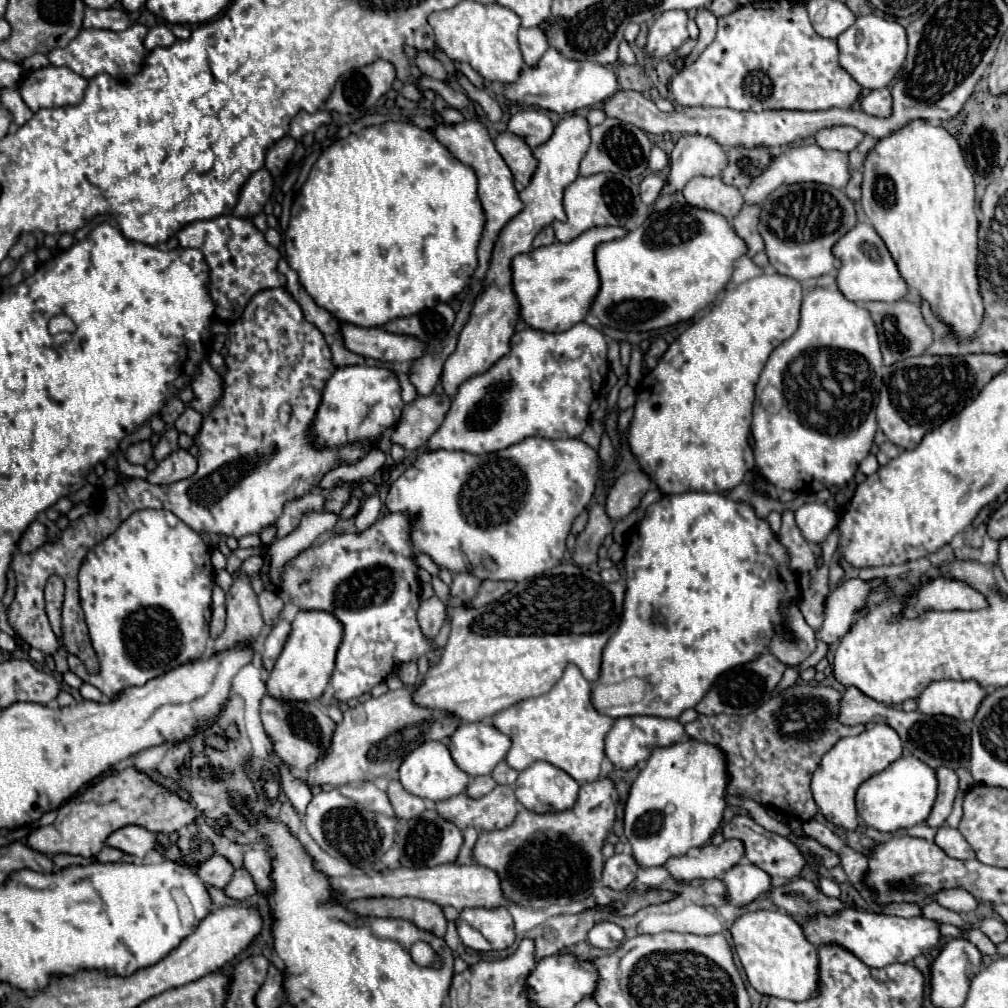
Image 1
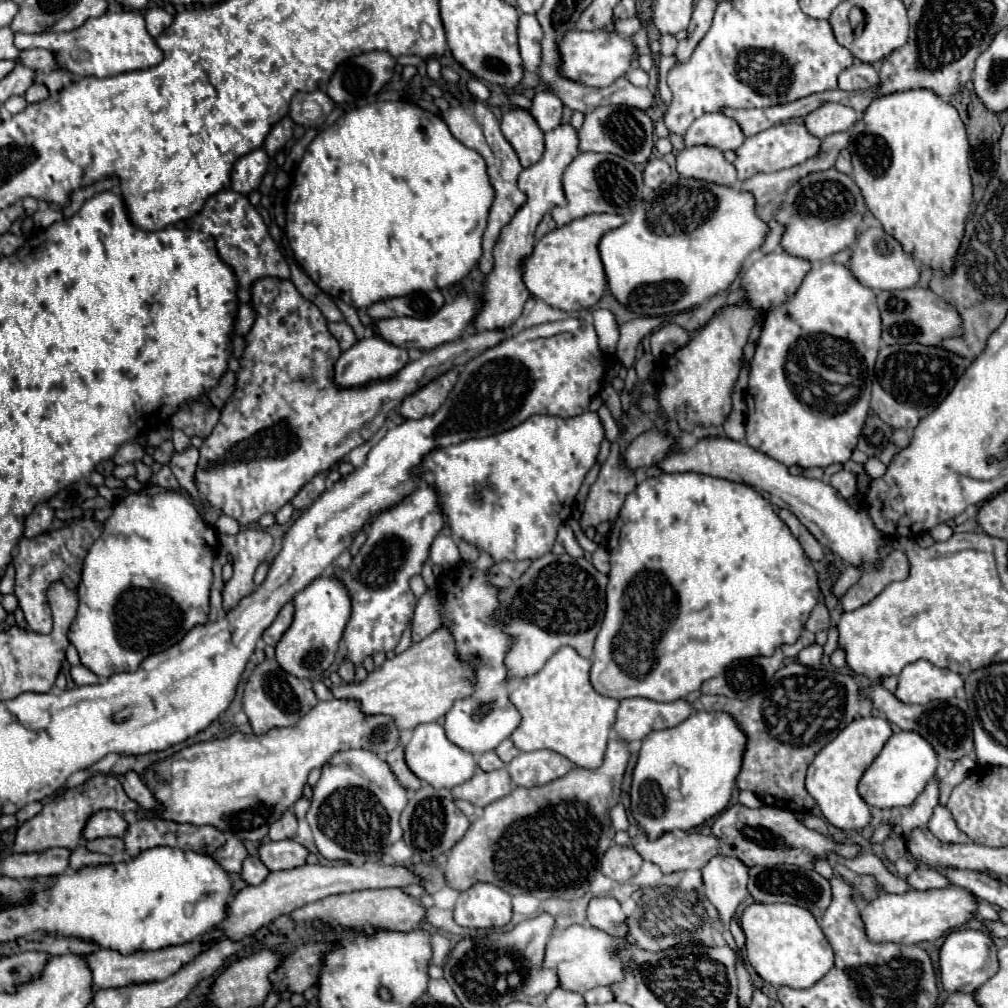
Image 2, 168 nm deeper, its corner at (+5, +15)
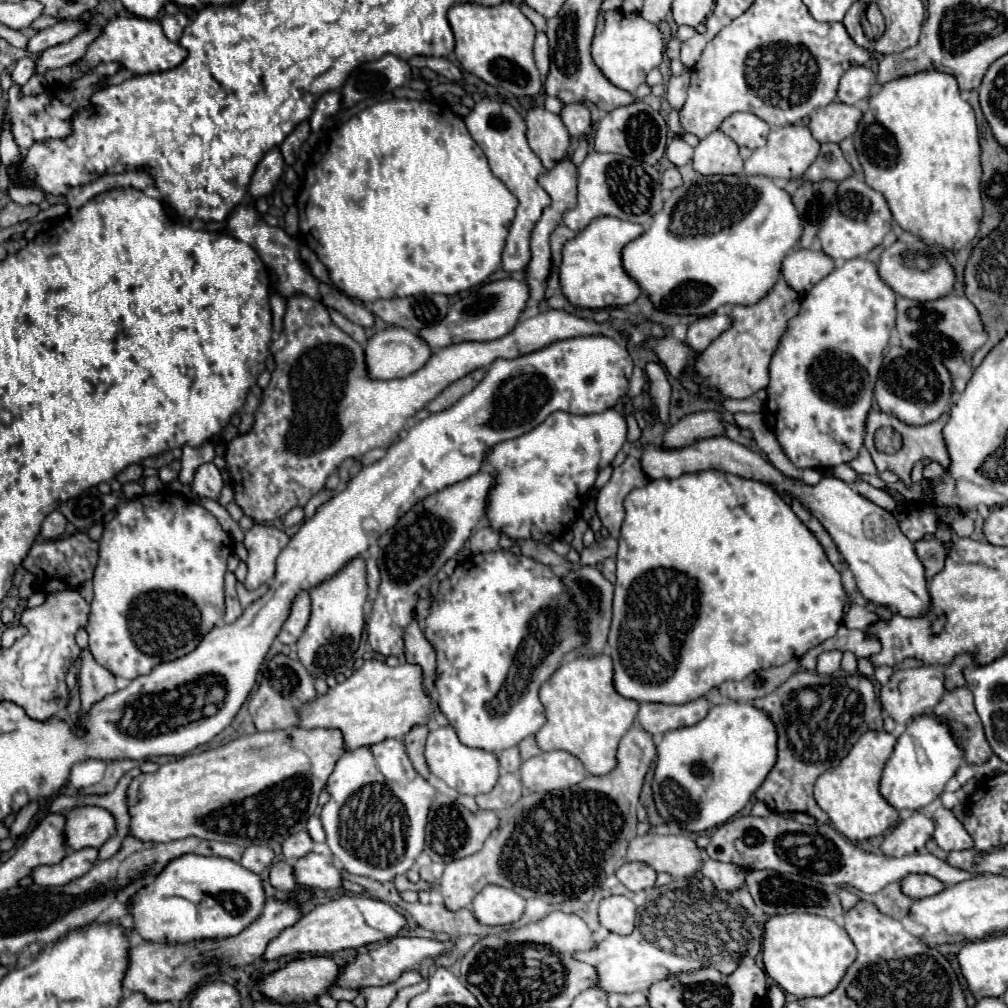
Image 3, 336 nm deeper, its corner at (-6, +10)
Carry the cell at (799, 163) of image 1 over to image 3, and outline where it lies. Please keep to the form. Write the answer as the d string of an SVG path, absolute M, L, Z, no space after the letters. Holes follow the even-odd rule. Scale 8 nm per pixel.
M782 126L782 128L774 128L768 134L768 142L762 148L756 148L752 152L752 156L744 162L744 170L746 174L760 174L760 176L768 176L768 178L776 178L776 180L788 180L794 176L800 176L808 170L808 166L816 160L820 150L820 142L816 142L816 138L812 138L808 126Z

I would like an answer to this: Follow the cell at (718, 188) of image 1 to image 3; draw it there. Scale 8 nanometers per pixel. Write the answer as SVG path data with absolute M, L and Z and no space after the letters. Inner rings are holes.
M714 130L694 148L694 170L700 174L740 174L742 158L736 142L724 132Z

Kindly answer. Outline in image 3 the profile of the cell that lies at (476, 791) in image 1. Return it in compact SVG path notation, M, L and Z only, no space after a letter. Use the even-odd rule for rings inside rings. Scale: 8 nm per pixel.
M508 748L508 750L502 750L498 754L498 760L500 760L500 768L506 770L506 772L518 772L520 764L522 764L522 758L520 758L520 752L518 748Z

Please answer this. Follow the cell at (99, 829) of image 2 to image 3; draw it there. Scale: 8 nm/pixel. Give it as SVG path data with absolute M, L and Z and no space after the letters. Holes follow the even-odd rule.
M76 806L64 812L64 842L70 850L82 850L88 846L100 848L114 832L114 818L100 806Z

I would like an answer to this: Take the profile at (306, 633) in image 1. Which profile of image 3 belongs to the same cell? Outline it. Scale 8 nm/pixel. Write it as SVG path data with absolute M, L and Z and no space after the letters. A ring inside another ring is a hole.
M364 556L352 558L332 578L320 582L310 590L312 616L298 640L298 658L314 678L326 678L334 670L346 666L358 650L364 630L364 604L368 598L366 560Z

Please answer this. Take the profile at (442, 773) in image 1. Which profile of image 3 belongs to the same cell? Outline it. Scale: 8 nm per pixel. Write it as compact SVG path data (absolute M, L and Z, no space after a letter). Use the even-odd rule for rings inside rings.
M452 726L434 728L428 736L424 754L426 754L426 762L430 766L430 772L434 776L438 776L440 780L444 780L450 788L458 790L460 794L468 794L468 796L484 794L484 792L492 790L492 786L498 782L498 768L500 768L498 766L498 756L494 752L464 746L458 740Z

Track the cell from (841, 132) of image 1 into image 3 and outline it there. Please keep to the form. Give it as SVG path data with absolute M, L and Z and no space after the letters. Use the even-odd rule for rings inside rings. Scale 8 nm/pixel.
M830 102L828 106L816 110L808 128L818 142L840 142L856 132L860 118L860 108L842 102Z

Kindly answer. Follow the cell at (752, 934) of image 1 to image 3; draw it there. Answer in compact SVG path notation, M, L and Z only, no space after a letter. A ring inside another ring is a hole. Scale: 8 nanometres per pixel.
M786 914L772 916L764 924L762 958L766 972L784 992L796 998L826 996L830 994L846 974L848 966L856 960L856 946L848 932L832 922L814 914Z

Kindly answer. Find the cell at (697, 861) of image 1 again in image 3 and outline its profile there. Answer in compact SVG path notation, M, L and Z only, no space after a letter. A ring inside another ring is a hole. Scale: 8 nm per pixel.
M644 834L636 836L626 850L626 862L644 862L656 872L668 872L672 878L690 878L700 868L700 850L689 834Z

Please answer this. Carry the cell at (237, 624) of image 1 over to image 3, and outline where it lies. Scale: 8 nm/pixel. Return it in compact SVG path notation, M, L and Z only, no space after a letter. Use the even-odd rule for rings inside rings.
M254 524L244 534L244 546L248 550L248 576L244 586L248 590L256 590L260 584L272 582L276 558L290 538L284 530L266 524Z

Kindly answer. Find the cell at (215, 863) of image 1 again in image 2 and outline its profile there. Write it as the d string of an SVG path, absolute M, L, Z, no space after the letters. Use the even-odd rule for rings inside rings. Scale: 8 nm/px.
M237 837L227 839L225 845L221 849L217 849L217 853L213 853L213 859L227 873L239 873L241 871L241 863L243 863L245 857L247 857L247 851L245 851L243 843Z

